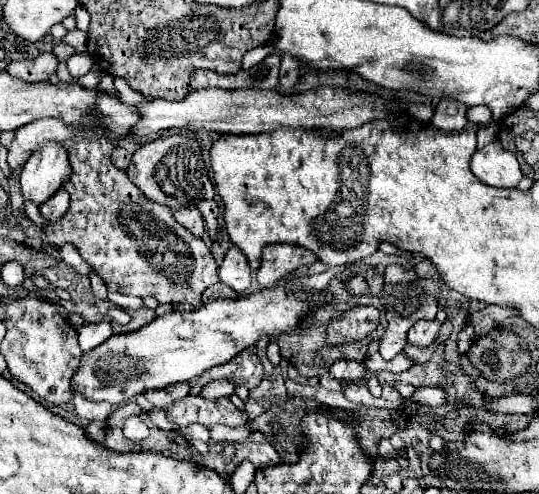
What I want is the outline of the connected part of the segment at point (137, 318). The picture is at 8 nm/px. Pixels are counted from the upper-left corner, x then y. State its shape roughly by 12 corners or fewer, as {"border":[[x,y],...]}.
{"border":[[153,309],[124,310],[131,323],[121,325],[110,319],[114,334],[137,331],[157,319]]}

